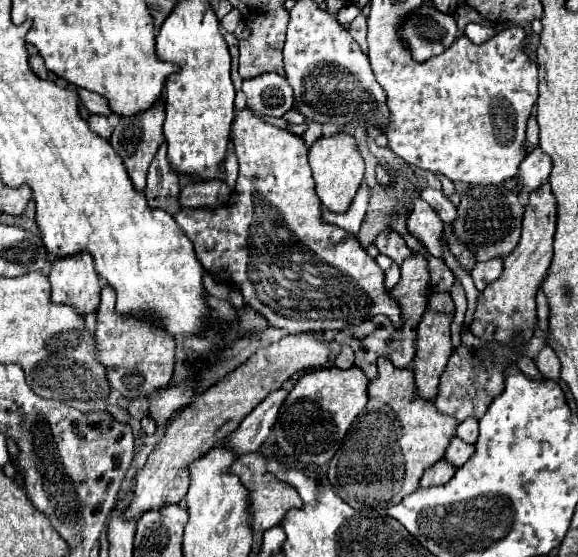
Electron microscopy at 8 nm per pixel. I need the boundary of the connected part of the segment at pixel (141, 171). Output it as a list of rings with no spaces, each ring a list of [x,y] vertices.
[[[158,101],[150,111],[144,111],[142,115],[134,115],[134,119],[120,119],[118,125],[114,127],[110,143],[112,143],[114,151],[118,153],[118,157],[124,161],[124,167],[126,167],[136,191],[144,191],[148,167],[150,167],[158,147],[164,143],[164,133],[162,133],[164,117],[166,117],[164,115],[164,103]]]

